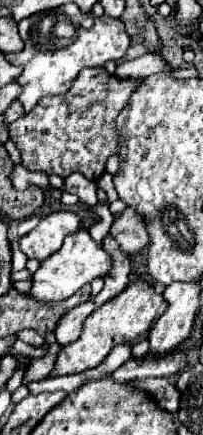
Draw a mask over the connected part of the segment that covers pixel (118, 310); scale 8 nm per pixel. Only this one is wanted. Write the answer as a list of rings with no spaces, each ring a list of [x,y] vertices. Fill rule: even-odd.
[[[130,282],[122,294],[118,294],[110,302],[106,302],[102,308],[96,308],[86,318],[82,336],[76,342],[62,346],[58,360],[56,360],[56,366],[52,370],[52,376],[76,374],[76,372],[84,372],[88,368],[96,368],[110,354],[110,350],[114,346],[126,344],[132,348],[134,344],[146,340],[152,324],[164,314],[166,306],[168,306],[168,302],[164,302],[164,296],[160,292],[156,292],[152,284]]]

